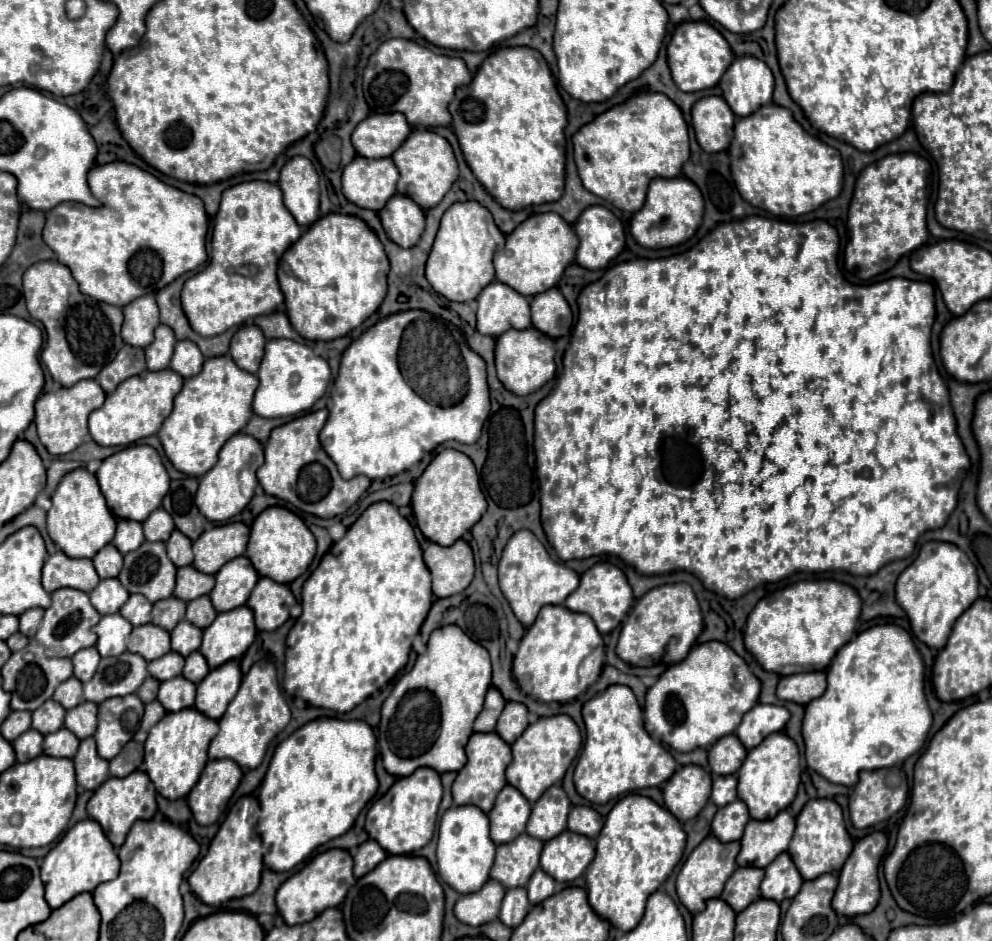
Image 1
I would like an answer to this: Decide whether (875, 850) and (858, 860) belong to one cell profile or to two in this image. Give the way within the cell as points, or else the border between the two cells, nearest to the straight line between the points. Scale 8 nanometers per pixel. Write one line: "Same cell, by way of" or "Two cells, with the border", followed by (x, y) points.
Same cell, by way of (871, 862)

